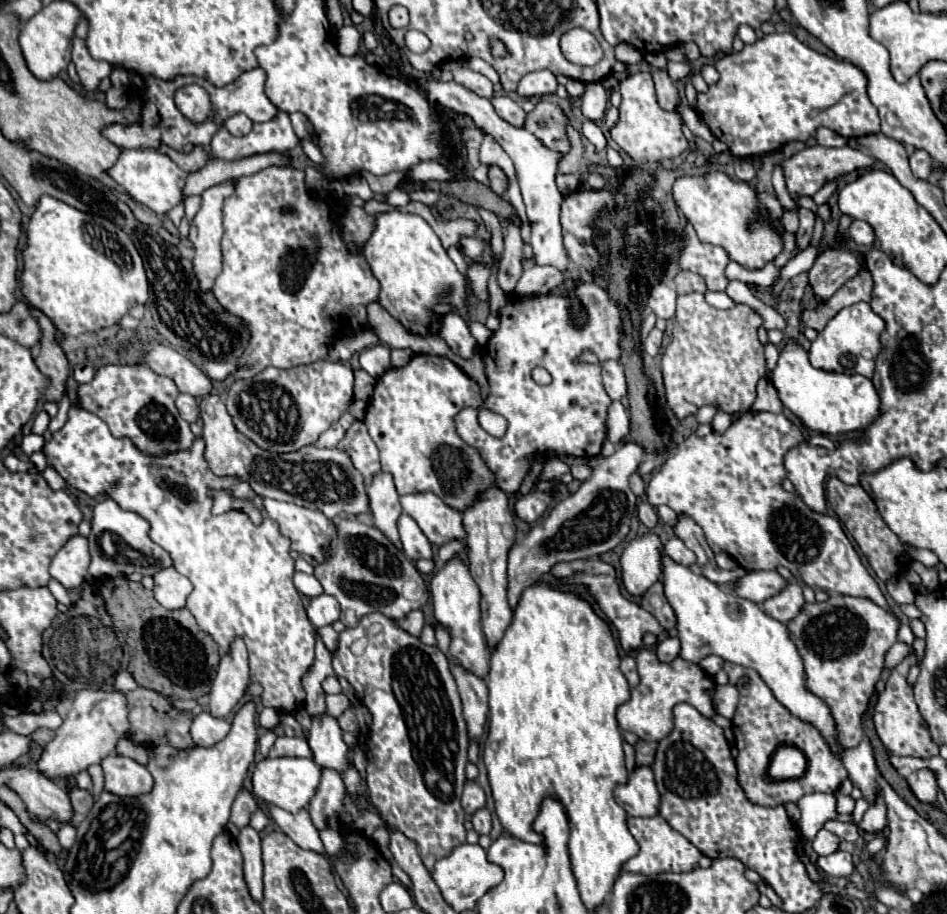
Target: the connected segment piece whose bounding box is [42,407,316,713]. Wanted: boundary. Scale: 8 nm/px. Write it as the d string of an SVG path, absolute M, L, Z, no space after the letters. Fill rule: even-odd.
M70 407L66 425L60 431L52 433L50 441L46 441L42 447L42 453L46 455L48 465L54 467L70 487L90 497L106 495L114 499L122 509L134 511L150 523L150 539L168 551L176 571L186 575L194 585L186 607L196 617L200 629L212 635L220 647L220 655L230 649L234 637L242 637L250 653L250 677L254 683L262 685L264 707L294 713L304 699L300 679L306 673L306 667L310 667L314 661L316 629L306 619L302 599L292 583L294 559L290 557L290 541L280 533L278 523L268 515L264 515L264 521L260 525L254 525L250 517L238 509L230 509L222 515L212 515L212 497L208 495L208 489L230 491L234 497L252 499L256 505L260 505L258 499L262 497L250 487L248 481L228 475L214 475L204 457L204 449L204 439L196 437L188 449L148 455L140 451L132 439L114 437L108 425L94 413L82 407Z

